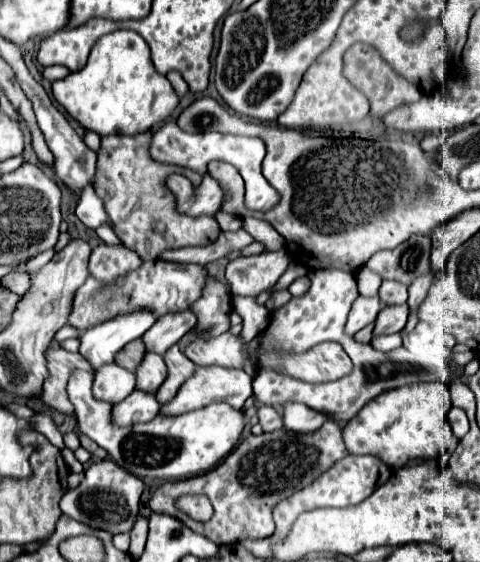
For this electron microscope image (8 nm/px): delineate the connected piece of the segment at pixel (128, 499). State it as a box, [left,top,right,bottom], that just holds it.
[61,458,145,534]

